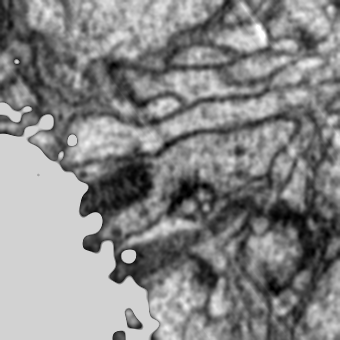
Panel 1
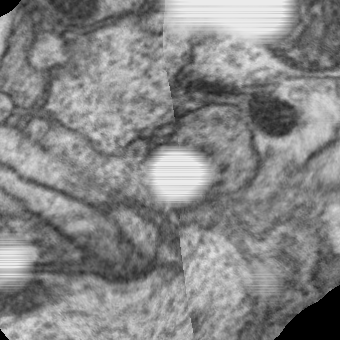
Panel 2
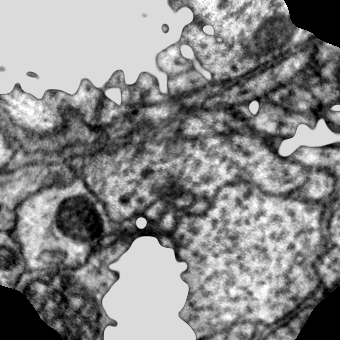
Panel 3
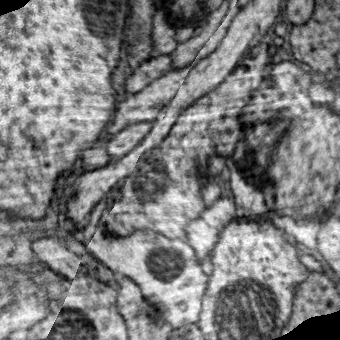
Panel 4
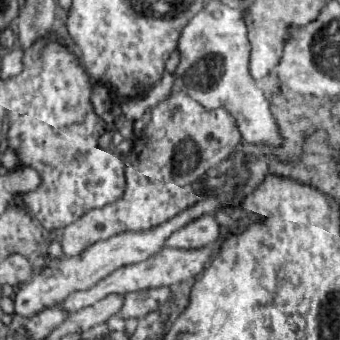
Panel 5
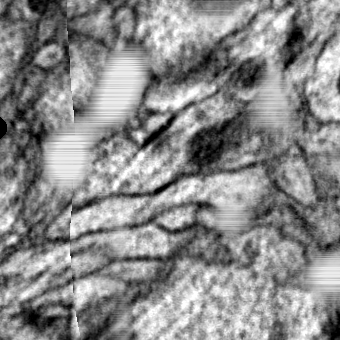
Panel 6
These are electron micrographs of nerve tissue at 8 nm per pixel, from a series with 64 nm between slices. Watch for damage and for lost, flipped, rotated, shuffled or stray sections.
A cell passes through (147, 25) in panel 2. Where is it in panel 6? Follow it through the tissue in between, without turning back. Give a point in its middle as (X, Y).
(51, 54)

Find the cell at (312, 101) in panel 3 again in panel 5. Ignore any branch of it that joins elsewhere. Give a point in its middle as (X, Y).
(137, 304)

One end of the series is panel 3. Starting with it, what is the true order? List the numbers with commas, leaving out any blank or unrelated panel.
3, 2, 5, 4, 6, 1

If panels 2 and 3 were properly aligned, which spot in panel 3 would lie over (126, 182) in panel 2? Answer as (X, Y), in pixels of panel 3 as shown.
(214, 156)

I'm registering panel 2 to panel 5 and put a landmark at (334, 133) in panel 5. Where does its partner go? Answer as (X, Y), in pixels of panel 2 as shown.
(303, 275)

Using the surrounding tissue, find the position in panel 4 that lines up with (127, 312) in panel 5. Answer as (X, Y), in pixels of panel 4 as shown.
(170, 52)

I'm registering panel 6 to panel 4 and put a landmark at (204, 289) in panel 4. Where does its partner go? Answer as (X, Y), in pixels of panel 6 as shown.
(239, 29)

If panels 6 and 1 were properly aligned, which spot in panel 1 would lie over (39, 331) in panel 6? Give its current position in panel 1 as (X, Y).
(299, 24)

